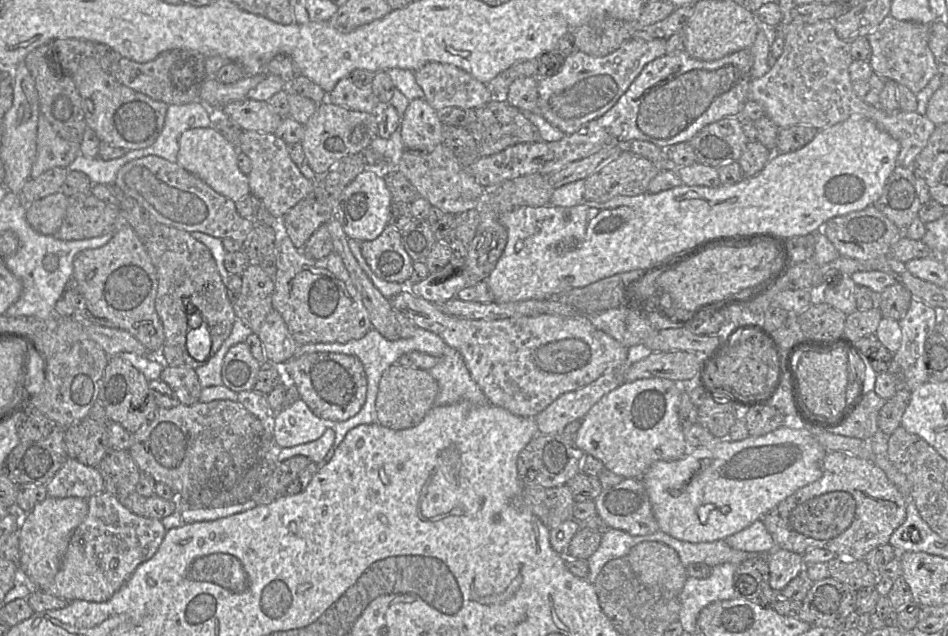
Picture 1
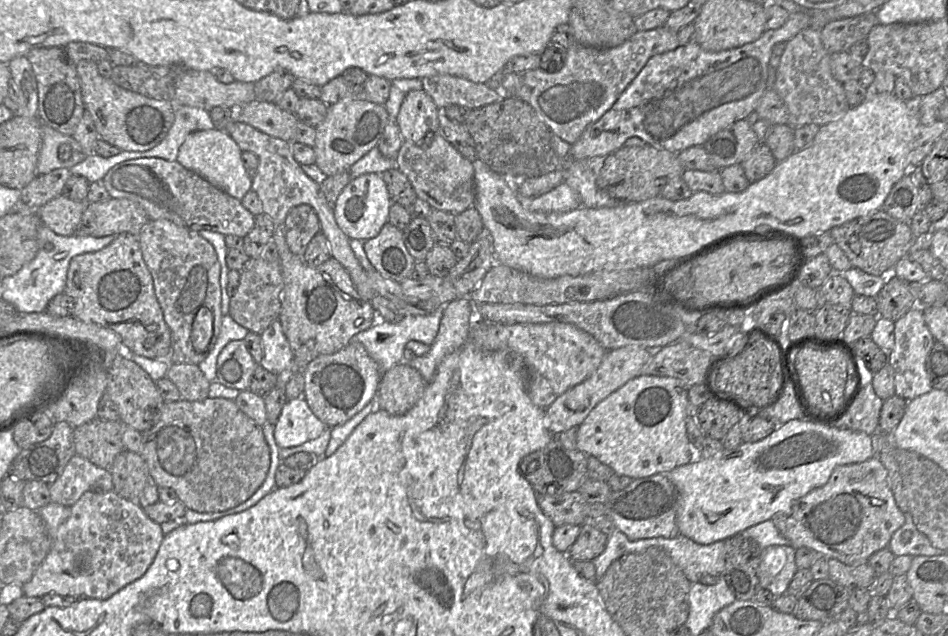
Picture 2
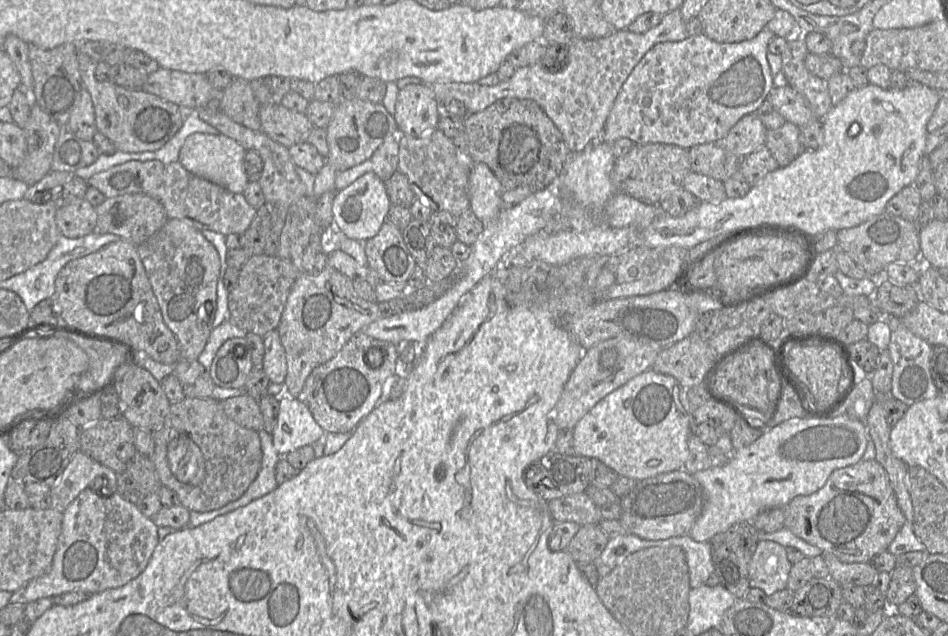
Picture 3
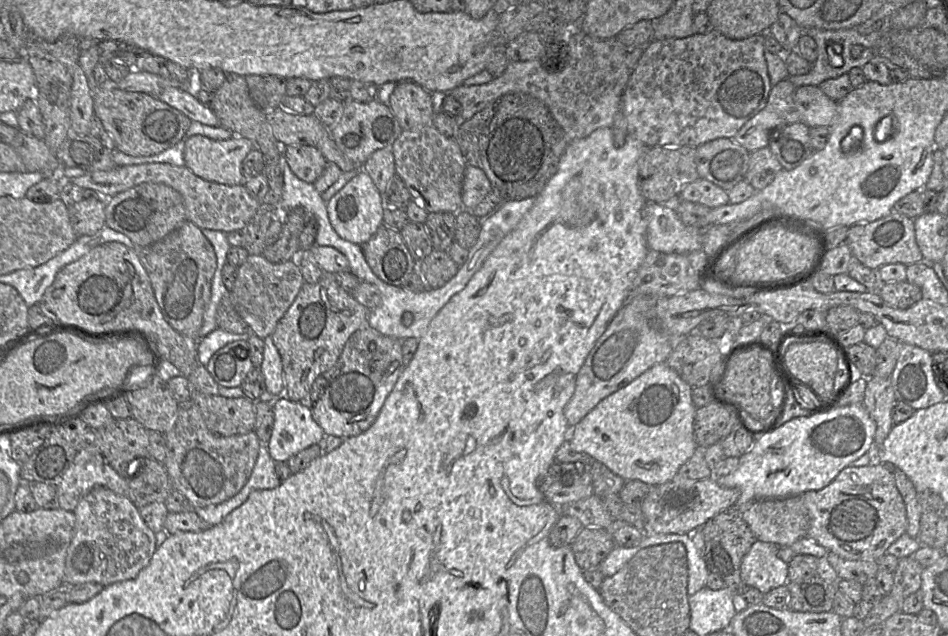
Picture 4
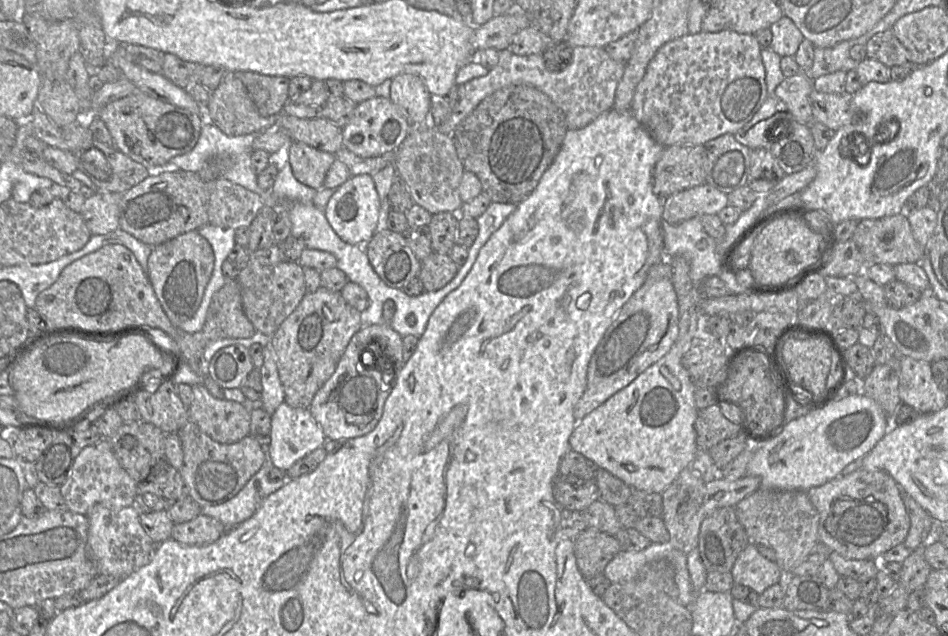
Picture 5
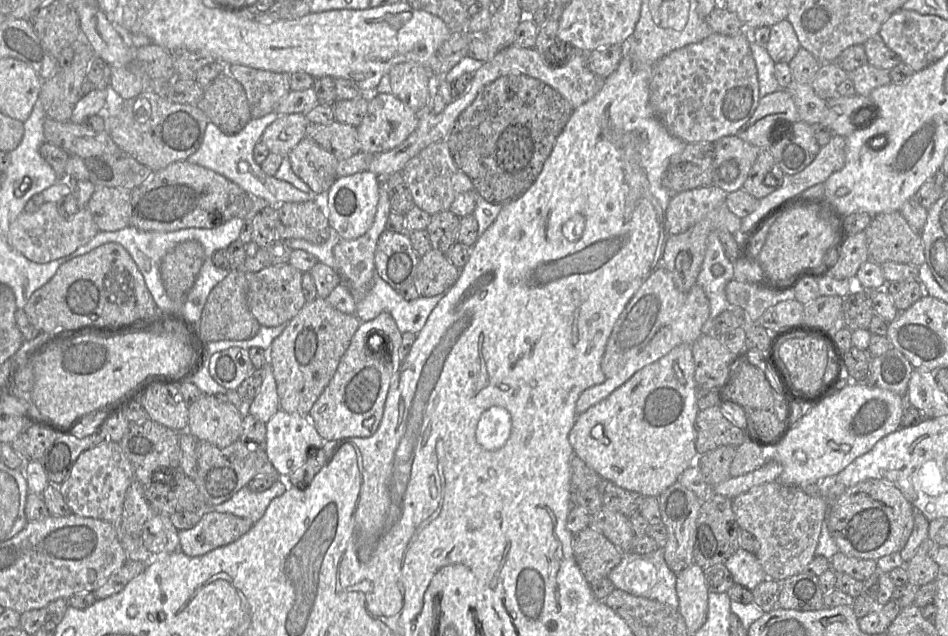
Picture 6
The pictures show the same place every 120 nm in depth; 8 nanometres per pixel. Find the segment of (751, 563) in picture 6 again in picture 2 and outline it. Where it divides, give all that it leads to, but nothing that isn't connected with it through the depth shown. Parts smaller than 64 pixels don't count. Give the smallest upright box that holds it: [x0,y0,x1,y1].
[759,545,798,596]

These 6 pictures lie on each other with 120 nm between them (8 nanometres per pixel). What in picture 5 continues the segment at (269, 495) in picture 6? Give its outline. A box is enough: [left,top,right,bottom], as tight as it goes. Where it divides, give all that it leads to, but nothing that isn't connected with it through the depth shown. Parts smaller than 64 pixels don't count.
[201,459,286,529]

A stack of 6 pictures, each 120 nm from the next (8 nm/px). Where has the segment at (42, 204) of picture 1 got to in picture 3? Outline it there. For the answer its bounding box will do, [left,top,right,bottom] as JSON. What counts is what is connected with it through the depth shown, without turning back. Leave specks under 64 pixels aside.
[55,199,96,238]

